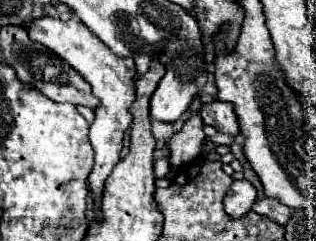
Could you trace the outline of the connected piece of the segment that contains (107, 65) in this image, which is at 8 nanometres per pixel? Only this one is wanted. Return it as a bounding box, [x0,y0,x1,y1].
[28,17,136,219]

